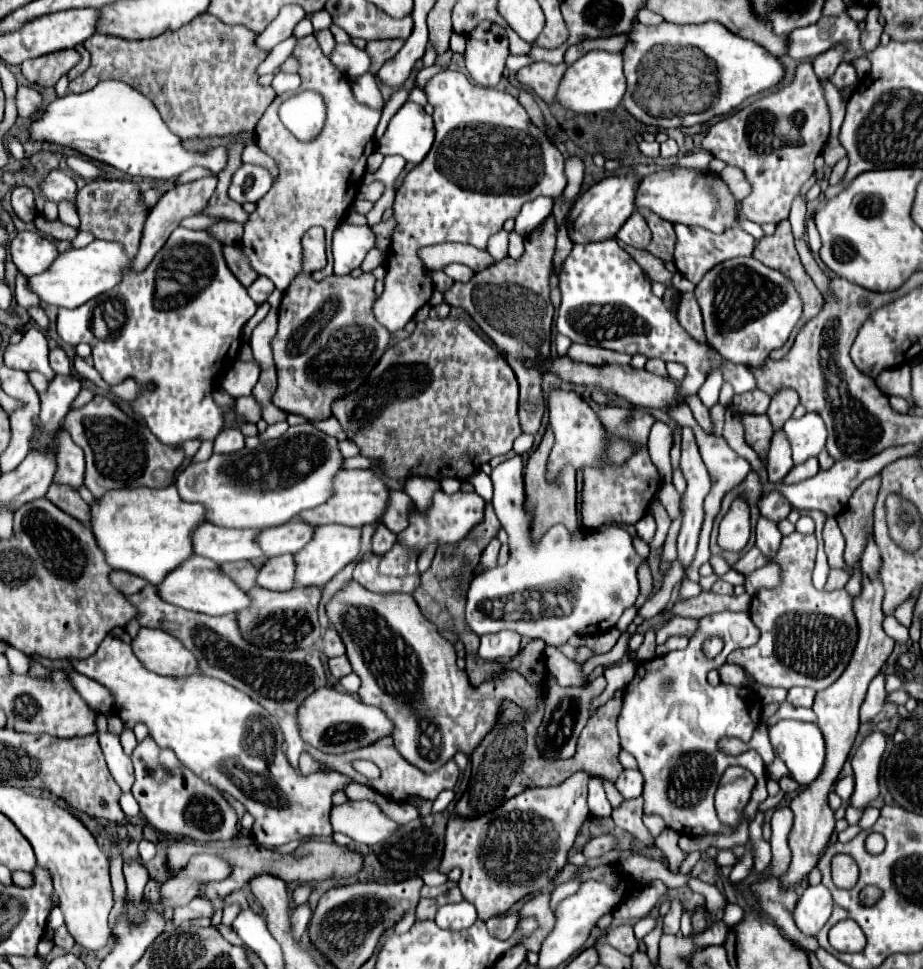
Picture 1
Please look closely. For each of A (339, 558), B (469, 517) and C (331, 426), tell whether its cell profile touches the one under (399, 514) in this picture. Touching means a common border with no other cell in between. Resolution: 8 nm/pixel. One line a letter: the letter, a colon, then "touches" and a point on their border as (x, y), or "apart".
A: apart
B: touches (408, 520)
C: apart

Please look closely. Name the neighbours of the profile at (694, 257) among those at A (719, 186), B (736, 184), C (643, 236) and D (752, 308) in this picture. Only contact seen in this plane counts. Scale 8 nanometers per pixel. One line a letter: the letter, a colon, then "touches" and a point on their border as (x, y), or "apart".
A: touches (705, 227)
B: apart
C: apart
D: touches (720, 262)

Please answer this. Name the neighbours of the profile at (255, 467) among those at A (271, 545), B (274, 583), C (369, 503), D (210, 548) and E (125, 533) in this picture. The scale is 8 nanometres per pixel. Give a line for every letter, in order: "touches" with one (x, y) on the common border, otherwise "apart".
A: touches (279, 524)
B: apart
C: touches (326, 500)
D: touches (231, 527)
E: touches (191, 502)

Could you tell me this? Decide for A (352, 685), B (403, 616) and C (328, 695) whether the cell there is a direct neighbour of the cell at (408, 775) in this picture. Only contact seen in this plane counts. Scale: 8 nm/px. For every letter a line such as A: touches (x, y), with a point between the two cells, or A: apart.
A: apart
B: touches (413, 764)
C: touches (348, 750)

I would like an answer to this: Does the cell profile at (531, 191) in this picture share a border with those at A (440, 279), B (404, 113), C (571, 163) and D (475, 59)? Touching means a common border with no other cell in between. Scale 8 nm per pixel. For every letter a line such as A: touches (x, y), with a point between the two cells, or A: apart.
A: touches (431, 280)
B: touches (433, 141)
C: touches (564, 178)
D: touches (483, 85)

